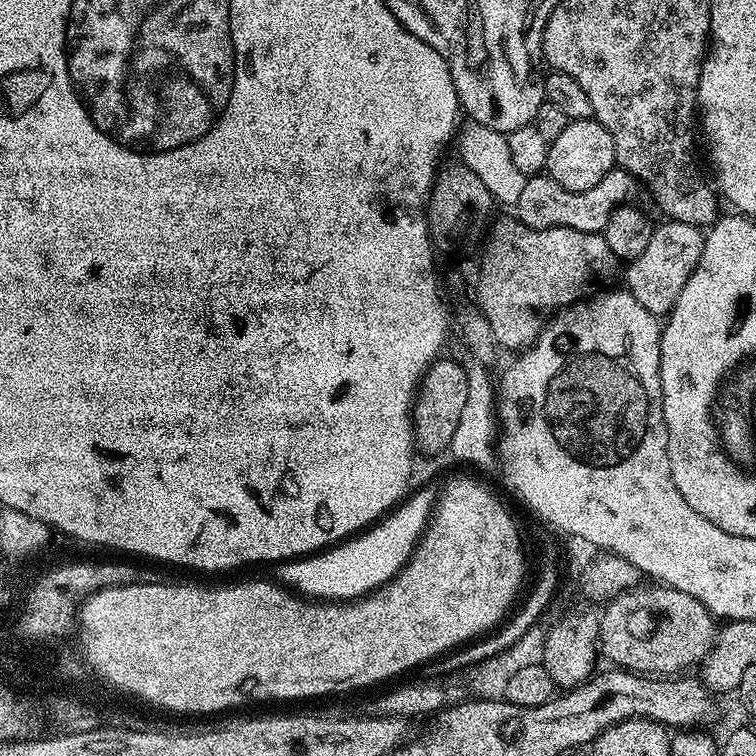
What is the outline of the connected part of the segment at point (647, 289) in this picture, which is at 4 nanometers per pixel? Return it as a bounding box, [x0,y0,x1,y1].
[627,219,705,318]

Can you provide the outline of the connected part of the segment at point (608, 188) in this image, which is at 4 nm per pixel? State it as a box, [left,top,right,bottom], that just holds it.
[514,166,638,233]

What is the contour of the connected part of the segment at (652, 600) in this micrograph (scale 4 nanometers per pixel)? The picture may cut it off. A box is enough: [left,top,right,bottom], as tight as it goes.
[600,586,718,674]

